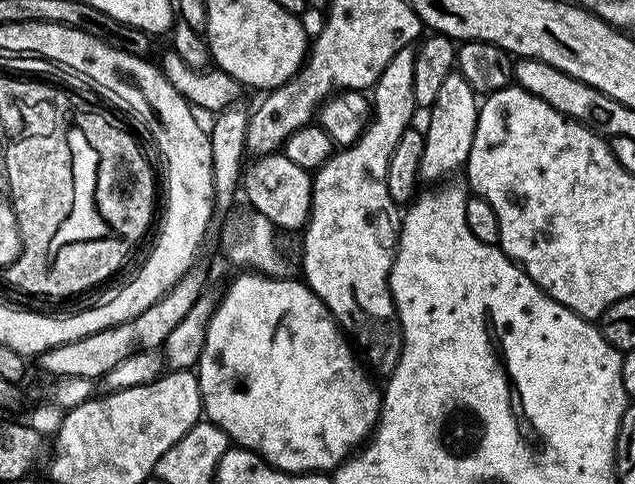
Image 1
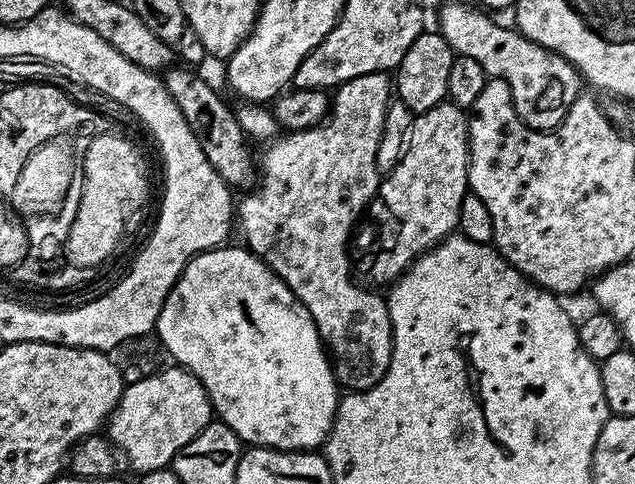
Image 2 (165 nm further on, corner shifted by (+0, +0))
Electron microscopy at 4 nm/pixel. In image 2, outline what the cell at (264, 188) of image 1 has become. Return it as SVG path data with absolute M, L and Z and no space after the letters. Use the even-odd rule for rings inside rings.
M173 66L163 73L162 83L168 97L182 110L182 118L186 118L186 126L198 138L198 146L202 146L202 154L214 166L216 173L224 179L224 183L236 190L248 190L254 184L254 164L248 161L248 152L244 149L246 137L242 126L238 126L238 118L232 106L220 100L220 96L199 76L199 71L188 66Z

